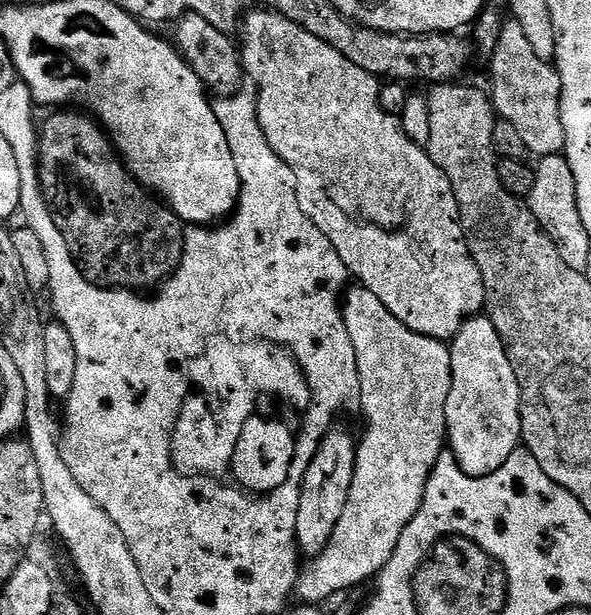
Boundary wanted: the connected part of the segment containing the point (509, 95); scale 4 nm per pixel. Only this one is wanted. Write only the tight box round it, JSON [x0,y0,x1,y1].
[489,19,567,158]

